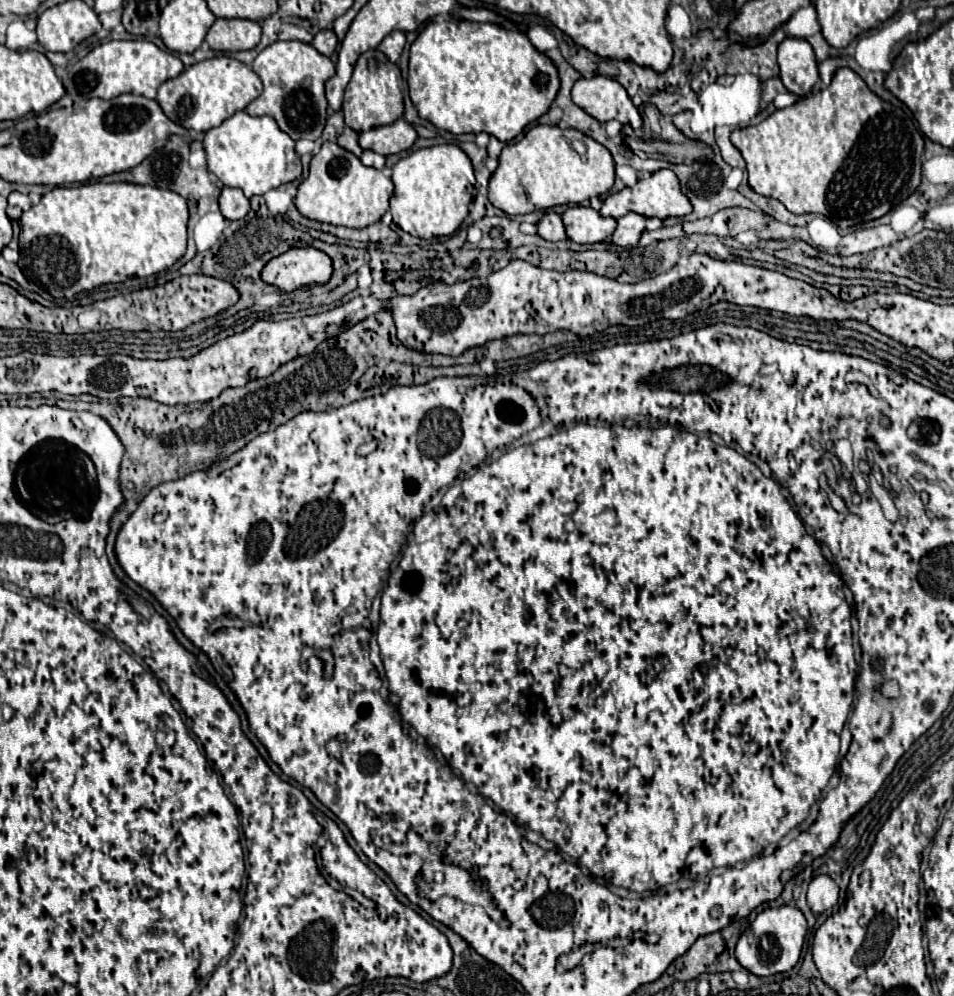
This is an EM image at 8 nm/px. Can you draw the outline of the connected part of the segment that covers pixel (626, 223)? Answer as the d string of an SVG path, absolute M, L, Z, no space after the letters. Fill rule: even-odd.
M627 213L625 217L617 219L617 229L613 233L613 243L619 247L637 245L641 233L645 231L645 217L639 213Z

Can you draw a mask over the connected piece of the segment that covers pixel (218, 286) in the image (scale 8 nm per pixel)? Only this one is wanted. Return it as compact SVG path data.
M183 275L165 285L143 289L127 295L117 295L107 301L91 305L101 313L101 329L121 329L121 331L177 331L205 317L213 317L231 305L235 305L239 293L231 283L207 275Z

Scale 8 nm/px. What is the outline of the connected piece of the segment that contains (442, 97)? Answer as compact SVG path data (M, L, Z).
M431 21L411 45L409 55L409 95L419 117L449 133L489 133L499 141L515 139L529 123L539 119L551 107L557 91L557 69L547 55L537 51L521 31L505 31L497 23L473 21Z

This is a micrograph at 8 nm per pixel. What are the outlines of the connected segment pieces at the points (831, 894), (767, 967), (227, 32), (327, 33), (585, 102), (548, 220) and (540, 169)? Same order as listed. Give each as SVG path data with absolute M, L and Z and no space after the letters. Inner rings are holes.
M817 875L807 889L807 903L813 913L823 913L837 903L839 887L829 875Z
M781 905L775 909L771 907L763 909L757 915L757 919L749 925L749 929L739 937L739 943L735 947L735 957L747 971L759 977L785 973L793 969L795 963L799 961L805 943L805 933L807 933L807 921L797 907Z
M217 19L205 41L213 51L247 51L261 39L261 25L249 19Z
M331 29L319 31L319 35L315 35L315 39L313 39L313 47L315 47L321 55L331 57L333 51L335 51L335 47L337 47L337 35L335 35Z
M595 75L595 77L581 77L571 91L573 103L587 111L601 123L611 119L629 124L633 129L642 127L643 119L637 107L634 106L625 87L609 77Z
M547 211L543 215L537 229L539 229L539 235L543 239L547 239L547 241L563 241L563 239L567 239L567 231L565 231L565 225L561 221L561 215L557 215L553 211Z
M535 125L521 141L503 147L499 167L489 179L489 201L509 215L523 215L557 205L585 203L591 197L605 195L613 183L615 163L607 147L577 129Z

